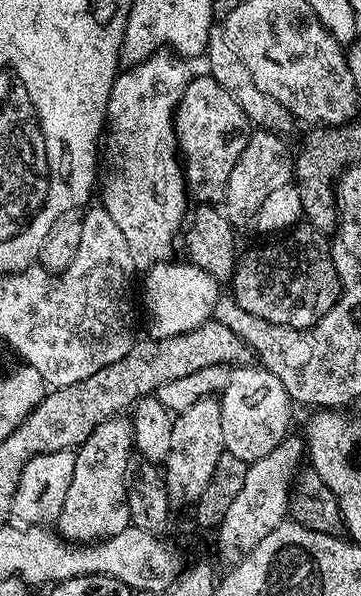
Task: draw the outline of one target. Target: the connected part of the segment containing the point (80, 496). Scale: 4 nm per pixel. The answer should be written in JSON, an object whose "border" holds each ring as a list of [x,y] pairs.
{"border":[[[120,414],[101,422],[89,434],[75,452],[73,482],[69,482],[69,491],[65,494],[65,506],[61,506],[61,514],[57,521],[58,535],[68,542],[89,544],[96,540],[107,540],[113,534],[121,534],[121,530],[132,527],[129,502],[127,501],[127,481],[129,479],[127,459],[130,456],[133,456],[133,441],[131,438],[131,421],[126,415]]]}

